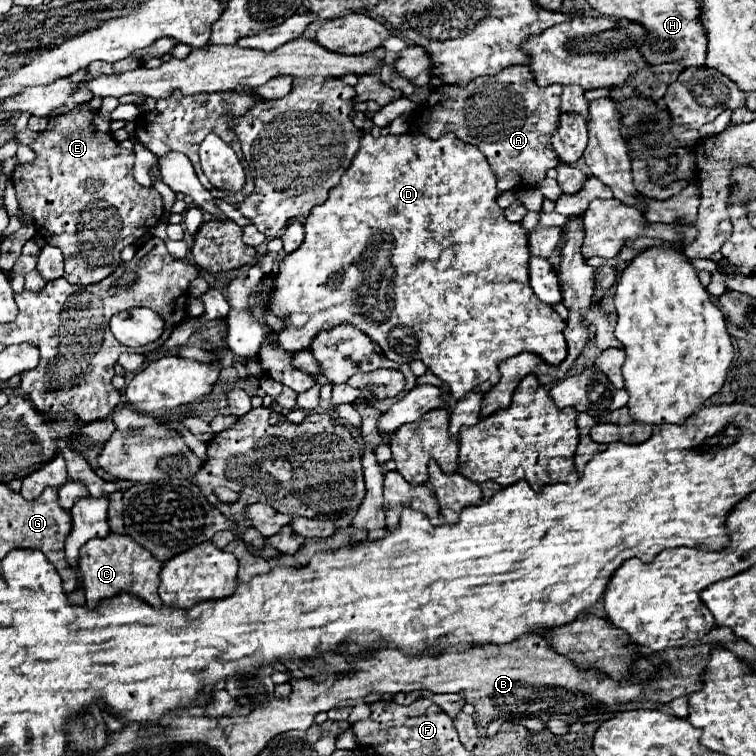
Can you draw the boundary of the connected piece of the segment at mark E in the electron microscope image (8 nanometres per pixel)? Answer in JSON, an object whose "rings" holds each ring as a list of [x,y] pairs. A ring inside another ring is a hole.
{"rings":[[[79,104],[75,106],[73,110],[69,110],[67,114],[61,114],[57,116],[55,120],[49,122],[49,128],[31,144],[31,150],[35,152],[35,160],[29,162],[29,164],[19,164],[13,174],[11,174],[11,180],[13,180],[13,186],[15,186],[15,192],[17,192],[17,200],[19,200],[19,206],[21,206],[21,212],[23,214],[29,214],[33,216],[35,220],[35,226],[37,226],[37,232],[39,236],[45,238],[47,244],[51,246],[57,246],[63,250],[63,256],[65,256],[65,278],[71,282],[71,284],[79,284],[79,286],[87,286],[87,284],[97,284],[101,282],[103,278],[107,278],[121,262],[121,250],[129,244],[135,242],[135,238],[139,238],[143,232],[147,232],[151,228],[151,224],[157,224],[163,216],[163,202],[161,202],[161,196],[155,188],[143,188],[135,182],[133,178],[133,154],[125,148],[119,146],[119,142],[115,142],[115,138],[109,134],[111,126],[111,114],[99,114],[99,110],[93,110],[89,104]]]}

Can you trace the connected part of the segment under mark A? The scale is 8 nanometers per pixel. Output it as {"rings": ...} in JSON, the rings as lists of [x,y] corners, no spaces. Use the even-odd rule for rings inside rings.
{"rings":[[[509,66],[501,72],[501,78],[503,94],[509,94],[509,102],[469,104],[469,88],[443,84],[425,104],[421,104],[421,108],[417,106],[413,114],[415,128],[409,128],[411,134],[425,134],[433,140],[445,132],[453,132],[459,140],[477,146],[497,176],[499,194],[507,190],[523,190],[527,186],[537,188],[545,180],[547,170],[559,164],[555,150],[551,148],[551,136],[559,124],[559,102],[563,92],[557,84],[549,88],[537,86],[531,80],[527,66]]]}

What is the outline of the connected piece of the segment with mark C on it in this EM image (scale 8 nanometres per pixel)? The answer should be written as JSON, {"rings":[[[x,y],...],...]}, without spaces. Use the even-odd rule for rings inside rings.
{"rings":[[[109,534],[107,540],[89,540],[81,548],[79,556],[79,570],[83,576],[83,588],[85,588],[85,598],[87,598],[87,608],[95,608],[101,600],[109,600],[117,596],[119,592],[131,592],[133,596],[139,596],[143,602],[149,606],[159,608],[161,600],[157,594],[159,588],[159,572],[163,564],[151,556],[145,548],[135,544],[131,536],[125,534]]]}

